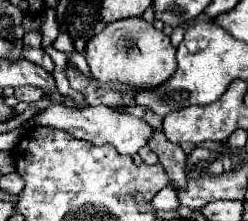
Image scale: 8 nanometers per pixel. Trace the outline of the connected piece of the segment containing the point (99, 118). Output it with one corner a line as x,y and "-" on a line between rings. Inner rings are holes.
50,104
48,110
34,116
34,120
36,120
36,126
62,128
62,130
70,132
72,136
86,140
90,144
96,144
96,146
98,144
114,144
114,148
120,154
130,154
130,156
134,156
142,146
146,146
154,134
154,128
148,126
142,118
136,118
126,112
118,112
116,108
108,108
108,106
88,106
84,110
70,112
70,108
62,108
62,104

